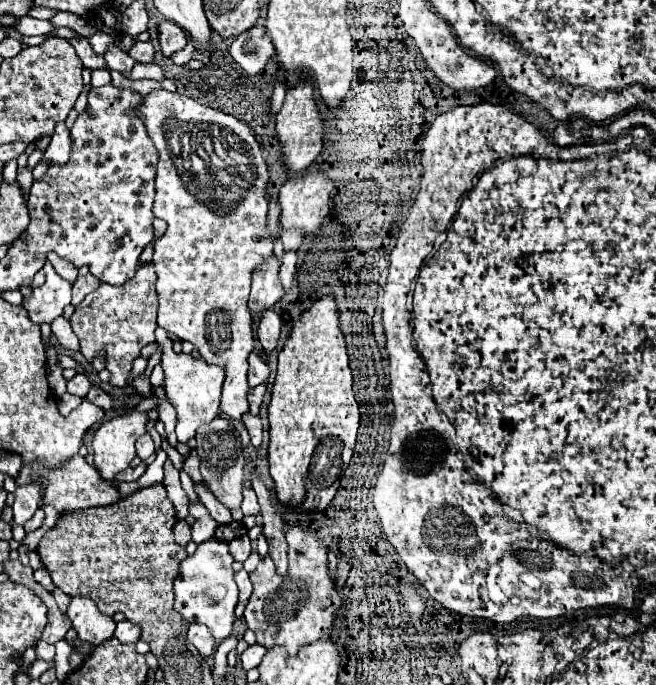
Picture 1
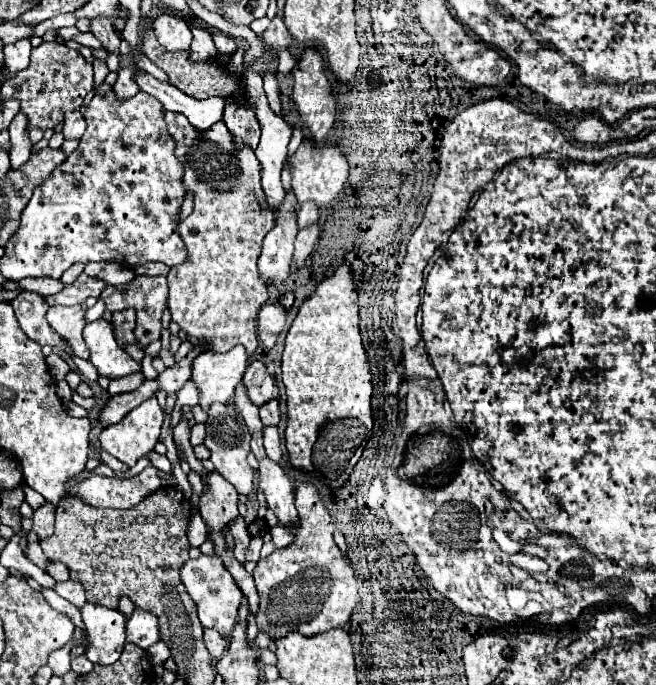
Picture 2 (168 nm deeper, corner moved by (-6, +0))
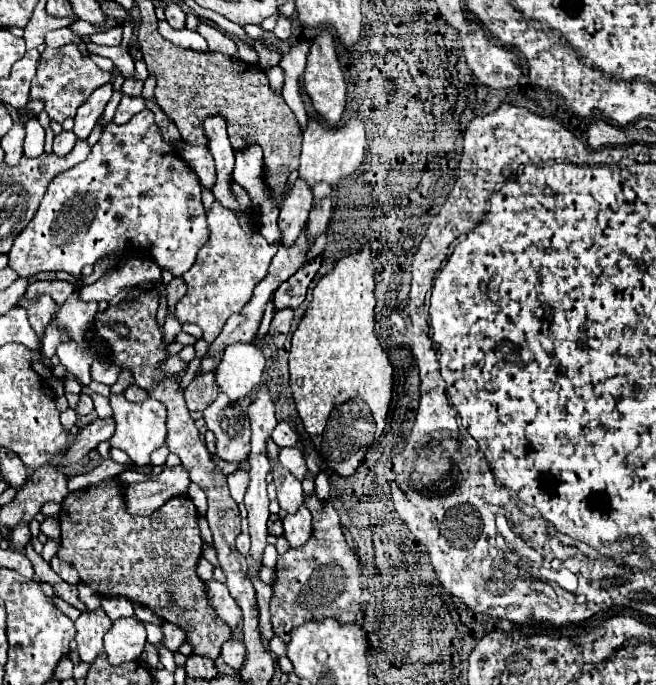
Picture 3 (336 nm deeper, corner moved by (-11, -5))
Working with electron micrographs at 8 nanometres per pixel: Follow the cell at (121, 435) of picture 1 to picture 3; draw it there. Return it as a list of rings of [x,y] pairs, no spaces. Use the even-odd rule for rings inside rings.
[[[111,395],[109,401],[113,407],[113,419],[117,425],[115,435],[109,439],[111,447],[125,451],[137,467],[147,465],[151,461],[151,453],[161,445],[165,445],[165,437],[167,437],[165,407],[153,397],[147,397],[143,403],[129,403],[123,395]]]

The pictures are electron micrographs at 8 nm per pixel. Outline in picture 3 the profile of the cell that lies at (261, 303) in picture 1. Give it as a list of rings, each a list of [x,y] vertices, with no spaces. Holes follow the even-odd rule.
[[[297,179],[291,187],[291,193],[281,203],[279,213],[279,229],[281,229],[281,243],[283,245],[295,245],[297,237],[305,229],[305,223],[309,219],[309,211],[313,205],[313,193],[307,187],[305,181]]]

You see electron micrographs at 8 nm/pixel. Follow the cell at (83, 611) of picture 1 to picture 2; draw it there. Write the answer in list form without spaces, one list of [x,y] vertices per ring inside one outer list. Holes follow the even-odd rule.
[[[84,604],[82,620],[90,634],[90,648],[86,650],[88,660],[114,664],[126,644],[126,616],[106,606]]]

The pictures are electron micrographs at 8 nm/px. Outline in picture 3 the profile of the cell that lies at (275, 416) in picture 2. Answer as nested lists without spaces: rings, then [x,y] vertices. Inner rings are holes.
[[[279,421],[277,427],[273,429],[271,437],[279,447],[295,447],[295,443],[297,443],[297,433],[293,431],[293,427],[287,421]]]

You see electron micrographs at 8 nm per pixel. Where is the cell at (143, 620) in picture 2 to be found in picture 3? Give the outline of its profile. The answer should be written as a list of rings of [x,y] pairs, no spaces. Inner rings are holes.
[[[163,623],[161,625],[161,631],[163,631],[163,641],[161,645],[167,647],[169,651],[177,651],[179,645],[183,645],[185,641],[185,631],[181,631],[179,627],[171,625],[171,623]]]

